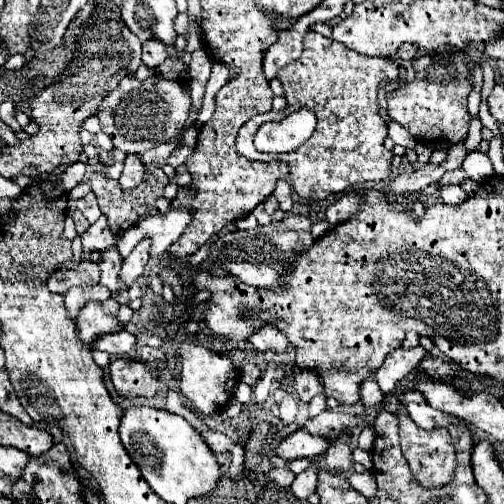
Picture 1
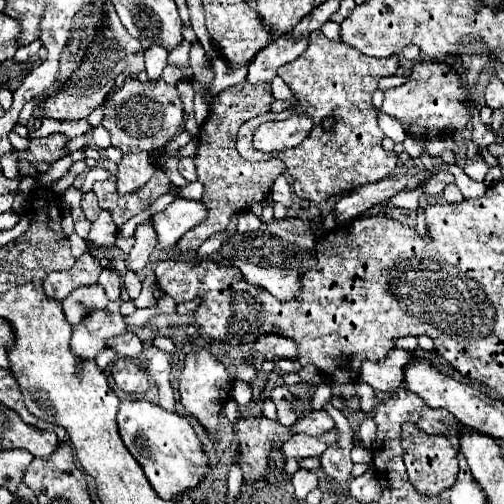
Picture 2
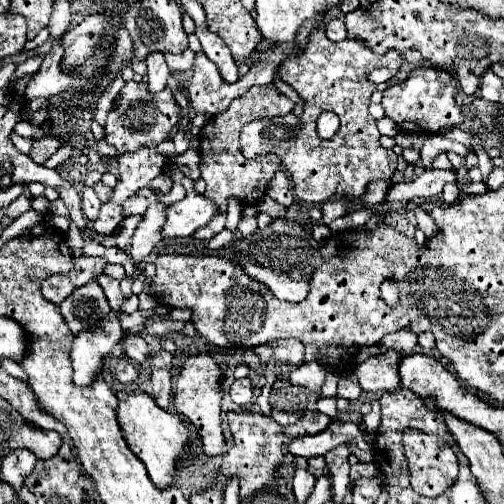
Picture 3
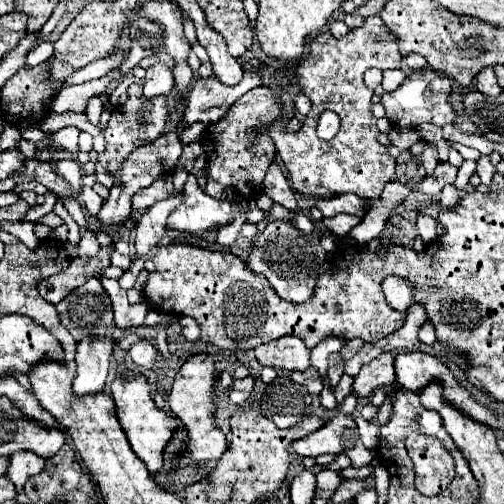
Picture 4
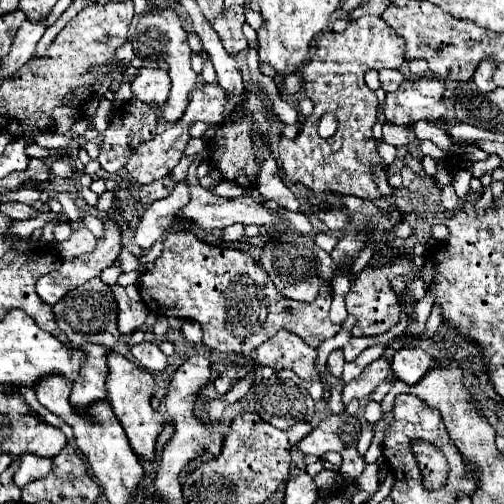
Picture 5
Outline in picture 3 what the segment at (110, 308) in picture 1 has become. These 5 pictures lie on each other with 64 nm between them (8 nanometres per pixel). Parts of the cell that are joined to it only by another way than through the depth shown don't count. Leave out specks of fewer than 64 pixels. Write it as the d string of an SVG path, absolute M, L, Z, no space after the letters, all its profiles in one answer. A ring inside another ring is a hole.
M112 310L96 326L90 326L74 336L70 348L70 360L74 368L76 386L88 386L94 374L102 372L102 358L108 354L124 336L120 320Z

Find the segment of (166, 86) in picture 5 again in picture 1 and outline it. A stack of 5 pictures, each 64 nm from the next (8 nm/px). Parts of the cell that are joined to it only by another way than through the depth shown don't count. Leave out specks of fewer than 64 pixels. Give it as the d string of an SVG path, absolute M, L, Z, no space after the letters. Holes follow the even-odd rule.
M148 40L142 44L142 60L150 68L158 68L168 58L168 46L162 40Z

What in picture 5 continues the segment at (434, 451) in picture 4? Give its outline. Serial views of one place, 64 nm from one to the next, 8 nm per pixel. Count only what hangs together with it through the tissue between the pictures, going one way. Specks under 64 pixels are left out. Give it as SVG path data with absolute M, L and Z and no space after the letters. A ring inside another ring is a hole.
M416 440L412 444L412 452L414 452L416 462L420 466L420 476L422 476L424 488L426 490L440 490L446 484L448 470L450 470L446 456L426 440Z

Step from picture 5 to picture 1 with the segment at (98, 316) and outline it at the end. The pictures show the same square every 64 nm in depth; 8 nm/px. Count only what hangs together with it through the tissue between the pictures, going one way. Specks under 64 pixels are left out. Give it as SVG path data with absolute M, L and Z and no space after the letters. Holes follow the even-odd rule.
M96 284L96 286L76 286L76 288L70 288L66 292L66 310L70 312L72 318L78 316L82 304L86 304L88 300L106 300L110 298L110 290L102 284Z

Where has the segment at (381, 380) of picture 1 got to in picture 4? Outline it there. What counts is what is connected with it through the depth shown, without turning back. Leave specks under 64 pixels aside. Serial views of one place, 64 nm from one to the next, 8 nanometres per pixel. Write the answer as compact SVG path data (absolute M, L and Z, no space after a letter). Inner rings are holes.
M390 352L380 354L376 360L364 364L354 378L354 390L360 398L370 396L378 388L388 388L396 382L394 356Z

